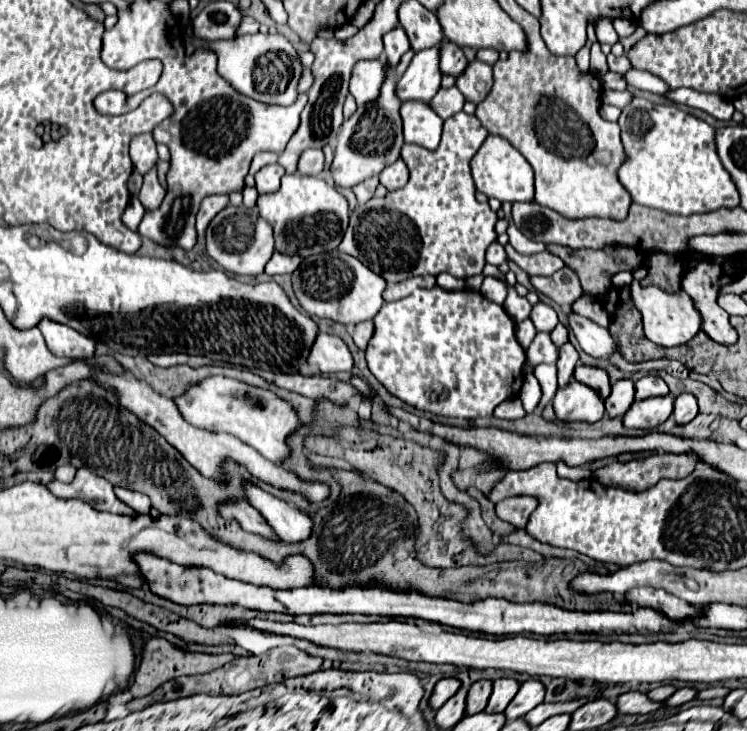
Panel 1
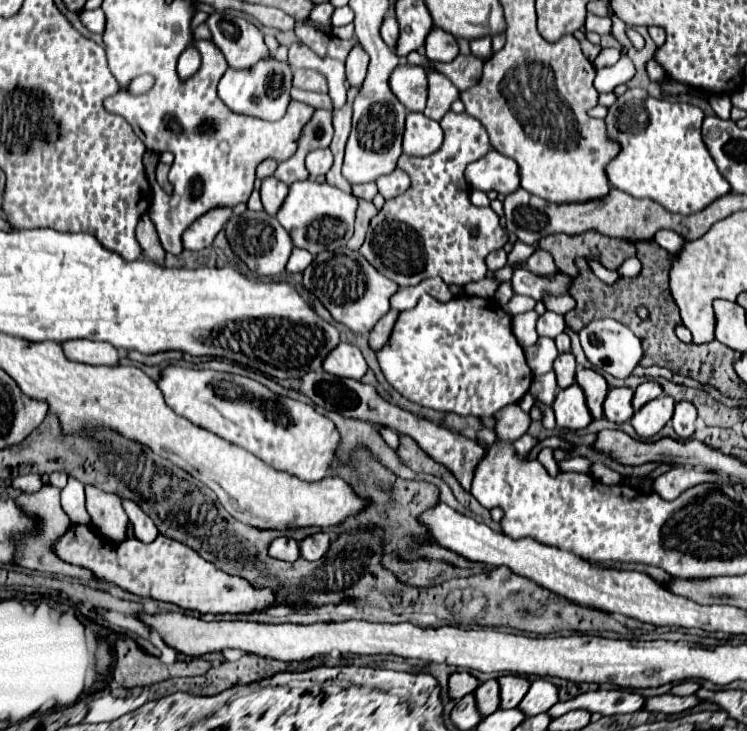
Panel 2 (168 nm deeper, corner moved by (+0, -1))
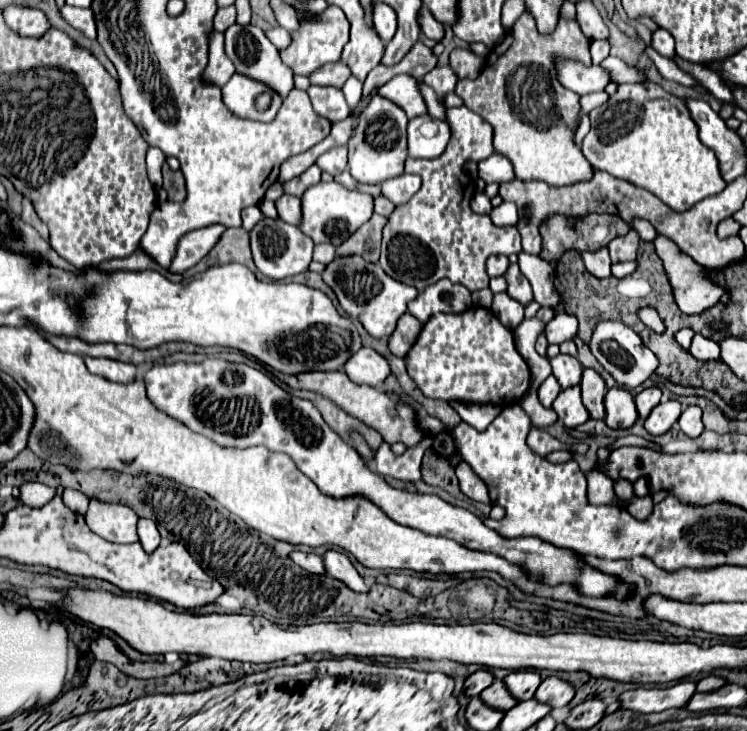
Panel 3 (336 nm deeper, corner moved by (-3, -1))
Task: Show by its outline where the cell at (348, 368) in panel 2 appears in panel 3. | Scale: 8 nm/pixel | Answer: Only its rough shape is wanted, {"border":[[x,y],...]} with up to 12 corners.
{"border":[[366,347],[344,363],[354,383],[378,387],[390,375],[388,361]]}

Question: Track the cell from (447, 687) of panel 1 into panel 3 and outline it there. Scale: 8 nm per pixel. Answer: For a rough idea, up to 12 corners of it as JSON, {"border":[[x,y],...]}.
{"border":[[476,671],[464,681],[464,695],[476,697],[492,685],[490,671]]}

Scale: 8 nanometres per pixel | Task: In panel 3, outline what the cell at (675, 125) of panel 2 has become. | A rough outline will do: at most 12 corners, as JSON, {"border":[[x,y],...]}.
{"border":[[620,85],[590,113],[600,171],[688,211],[724,191],[686,101]]}

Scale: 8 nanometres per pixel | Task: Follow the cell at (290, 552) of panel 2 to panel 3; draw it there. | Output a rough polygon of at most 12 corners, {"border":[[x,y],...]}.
{"border":[[292,551],[290,559],[308,573],[324,573],[322,557]]}

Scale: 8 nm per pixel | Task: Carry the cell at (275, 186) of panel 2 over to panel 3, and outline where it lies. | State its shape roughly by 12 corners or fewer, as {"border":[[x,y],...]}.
{"border":[[284,193],[276,199],[282,221],[300,223],[300,199]]}

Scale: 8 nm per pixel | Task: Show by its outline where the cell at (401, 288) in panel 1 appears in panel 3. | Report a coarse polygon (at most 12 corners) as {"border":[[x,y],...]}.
{"border":[[440,279],[408,303],[424,323],[432,313],[472,305],[464,285]]}

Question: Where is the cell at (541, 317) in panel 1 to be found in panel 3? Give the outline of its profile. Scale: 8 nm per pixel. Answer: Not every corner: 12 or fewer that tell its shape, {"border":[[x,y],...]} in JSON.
{"border":[[558,313],[546,323],[546,339],[562,343],[576,337],[578,321]]}

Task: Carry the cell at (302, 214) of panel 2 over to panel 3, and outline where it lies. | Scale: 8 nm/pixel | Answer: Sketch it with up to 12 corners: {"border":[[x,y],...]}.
{"border":[[308,187],[298,227],[338,247],[374,213],[372,195]]}

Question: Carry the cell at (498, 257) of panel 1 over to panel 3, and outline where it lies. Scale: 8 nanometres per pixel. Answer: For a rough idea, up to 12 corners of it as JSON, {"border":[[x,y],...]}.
{"border":[[492,255],[486,263],[490,277],[504,275],[510,261],[506,255]]}

